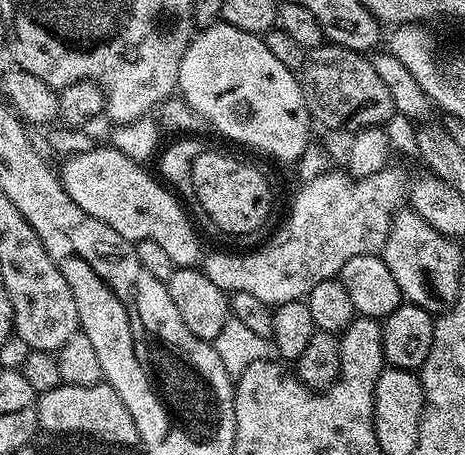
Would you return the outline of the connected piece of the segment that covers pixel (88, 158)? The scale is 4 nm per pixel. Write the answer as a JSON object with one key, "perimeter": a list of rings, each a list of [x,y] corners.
{"perimeter":[[[94,147],[68,156],[62,163],[63,169],[58,170],[59,180],[69,199],[73,199],[81,211],[105,223],[126,241],[158,243],[177,267],[200,264],[205,249],[199,246],[200,234],[182,200],[162,180],[151,178],[139,161],[112,147]]]}

